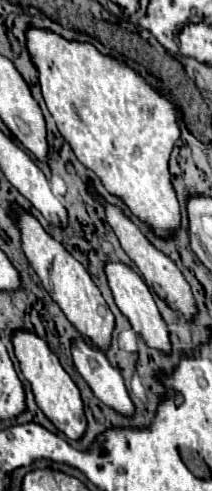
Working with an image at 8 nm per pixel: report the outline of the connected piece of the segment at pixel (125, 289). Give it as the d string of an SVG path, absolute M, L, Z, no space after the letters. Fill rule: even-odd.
M107 260L105 262L105 274L107 274L109 288L113 292L115 304L121 310L121 314L127 316L127 320L133 326L133 330L143 336L147 346L163 350L163 352L169 352L169 348L171 348L169 346L169 330L167 330L167 324L163 322L163 318L161 318L161 314L159 314L159 310L155 306L155 300L151 296L151 290L147 288L145 280L133 268L129 268L127 264L123 264L119 260Z

